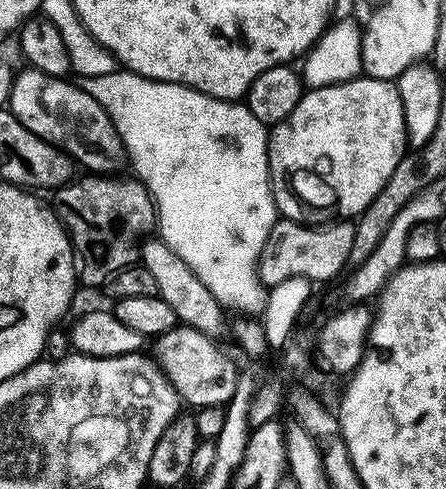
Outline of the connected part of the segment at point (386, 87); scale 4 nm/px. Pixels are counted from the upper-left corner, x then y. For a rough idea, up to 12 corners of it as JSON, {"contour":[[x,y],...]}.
{"contour":[[392,80],[309,88],[267,135],[283,175],[317,167],[356,218],[407,154]]}

